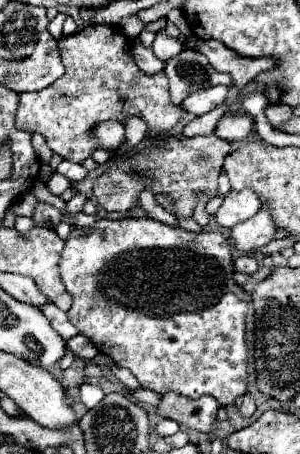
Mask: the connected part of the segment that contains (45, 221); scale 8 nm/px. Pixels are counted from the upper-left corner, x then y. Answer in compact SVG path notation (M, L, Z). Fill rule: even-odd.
M42 202L42 204L36 206L36 212L34 212L32 218L34 218L36 226L56 226L62 220L62 216L58 214L58 210L54 210L54 206L50 206L46 202Z

